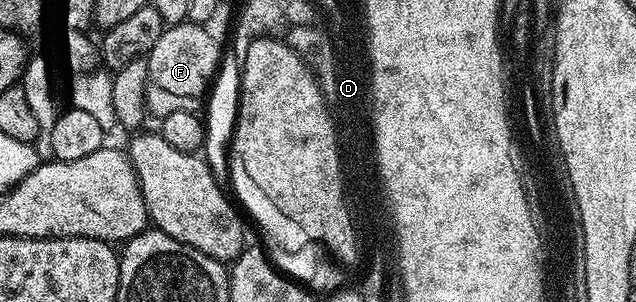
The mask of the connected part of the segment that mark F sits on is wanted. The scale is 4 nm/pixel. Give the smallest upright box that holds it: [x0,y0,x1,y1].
[146,22,222,118]

